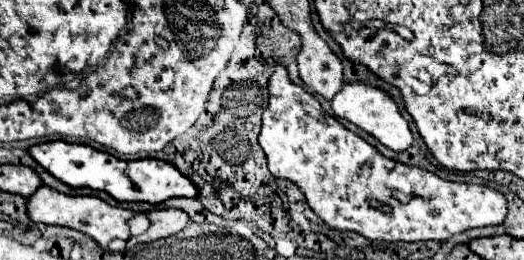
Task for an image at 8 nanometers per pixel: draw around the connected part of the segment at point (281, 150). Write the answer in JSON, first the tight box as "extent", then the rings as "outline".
{"extent":[260,65,508,241],"outline":[[[276,65],[276,71],[268,83],[268,91],[270,103],[262,113],[260,131],[260,145],[268,157],[268,169],[274,177],[296,183],[304,191],[310,209],[326,225],[340,231],[356,231],[372,241],[446,241],[466,229],[500,225],[504,221],[508,209],[506,197],[500,191],[494,191],[486,185],[444,181],[426,169],[396,163],[380,155],[362,137],[342,127],[338,119],[330,115],[316,119],[314,113],[322,113],[318,99],[306,93],[302,87],[294,85],[282,65]]]}

